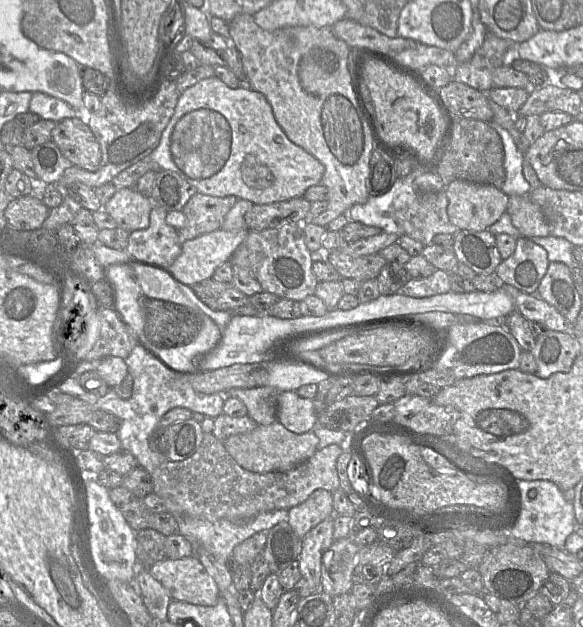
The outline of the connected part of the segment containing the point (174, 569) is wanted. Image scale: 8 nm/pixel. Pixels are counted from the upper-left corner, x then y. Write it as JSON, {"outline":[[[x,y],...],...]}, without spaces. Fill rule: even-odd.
{"outline":[[[196,556],[166,557],[154,563],[149,572],[166,588],[172,599],[202,606],[213,606],[218,601],[219,588]]]}

